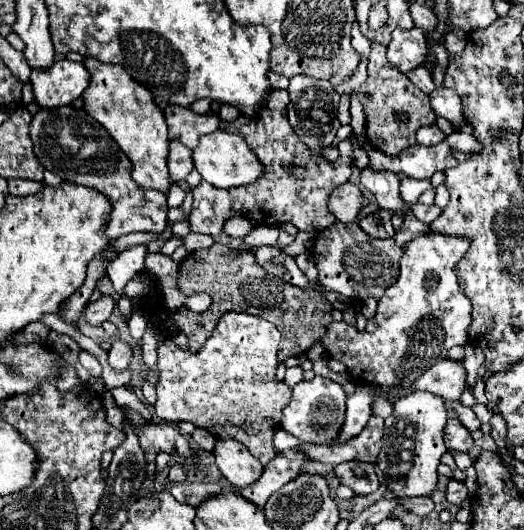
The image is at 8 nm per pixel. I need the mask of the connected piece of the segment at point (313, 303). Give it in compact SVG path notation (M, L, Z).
M213 243L213 247L209 249L189 253L189 257L179 265L179 287L181 291L185 291L185 295L195 295L201 291L209 293L213 297L213 305L205 313L193 313L187 307L181 307L175 315L169 315L163 307L161 291L153 287L145 301L149 305L145 305L143 311L147 311L147 315L157 323L159 329L163 325L169 335L175 331L185 331L193 353L197 353L205 345L223 313L237 311L263 317L279 327L283 335L283 343L279 345L279 361L299 357L301 353L307 353L325 333L325 327L331 321L333 311L333 305L317 291L299 289L285 283L283 279L273 279L253 259L251 251L233 251L223 243Z

